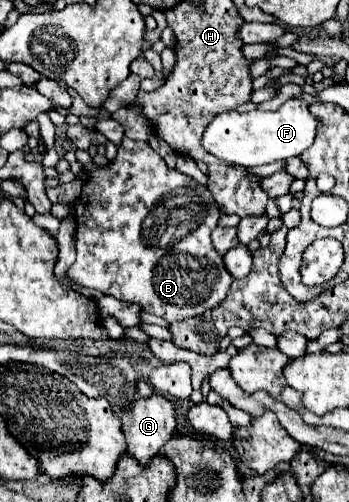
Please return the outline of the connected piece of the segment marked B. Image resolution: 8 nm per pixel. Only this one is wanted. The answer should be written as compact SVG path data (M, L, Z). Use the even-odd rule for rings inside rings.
M123 137L121 145L117 147L117 155L113 161L109 161L105 167L97 167L93 163L93 157L89 155L89 151L81 151L77 149L75 151L75 157L77 161L81 163L83 167L83 173L87 175L85 181L83 181L83 191L79 195L79 199L75 201L73 205L73 215L77 219L77 259L75 263L69 267L67 271L67 277L71 281L75 281L77 285L81 287L87 287L87 289L97 289L101 291L103 295L111 295L115 299L121 299L121 301L129 301L129 303L137 303L141 305L143 311L147 313L153 313L153 315L159 315L163 317L167 323L173 323L173 321L183 321L183 319L189 319L189 317L197 317L201 315L203 311L207 309L213 309L215 305L221 303L221 299L227 295L227 289L229 285L233 283L233 277L225 271L225 265L223 265L223 257L213 249L211 245L211 231L217 227L217 221L221 217L221 211L217 207L217 203L213 201L213 195L209 193L207 187L201 187L195 179L175 171L175 169L169 169L165 165L165 161L149 147L147 141L135 141L135 139L129 139L129 137Z

